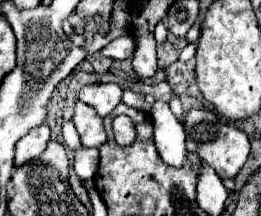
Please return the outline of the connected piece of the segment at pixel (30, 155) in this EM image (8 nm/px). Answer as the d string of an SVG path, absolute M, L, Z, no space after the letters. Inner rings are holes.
M46 123L40 127L34 127L28 135L24 135L16 143L16 167L26 165L28 161L34 161L36 157L40 157L48 141L50 141L50 127Z

